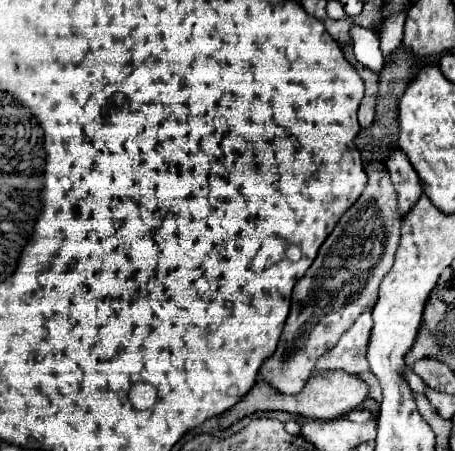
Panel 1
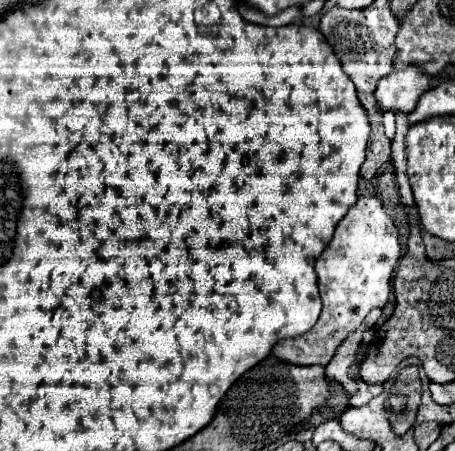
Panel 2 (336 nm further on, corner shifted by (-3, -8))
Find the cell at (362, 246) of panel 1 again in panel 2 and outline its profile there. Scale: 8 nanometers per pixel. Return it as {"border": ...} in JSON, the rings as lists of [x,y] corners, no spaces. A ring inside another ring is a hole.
{"border":[[[360,196],[348,214],[338,222],[334,238],[316,262],[318,288],[322,298],[322,314],[314,328],[296,338],[280,340],[274,356],[298,366],[326,366],[340,342],[354,332],[372,308],[384,308],[390,296],[392,274],[398,266],[400,242],[398,228],[388,216],[384,204],[376,196]]]}

